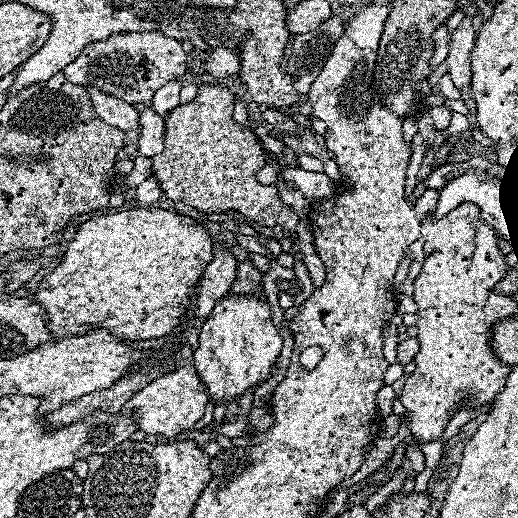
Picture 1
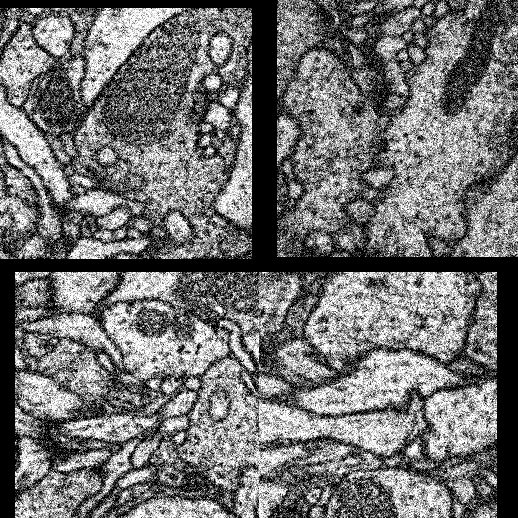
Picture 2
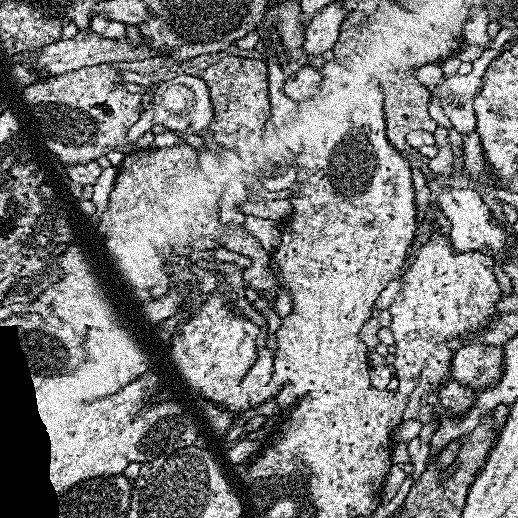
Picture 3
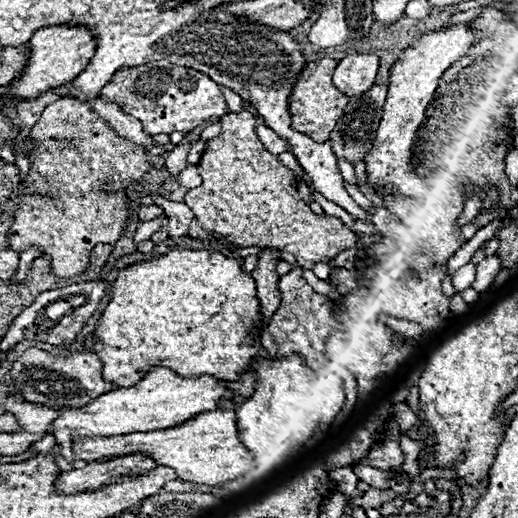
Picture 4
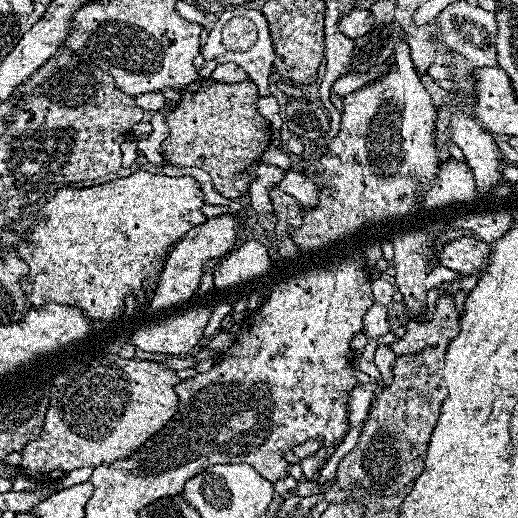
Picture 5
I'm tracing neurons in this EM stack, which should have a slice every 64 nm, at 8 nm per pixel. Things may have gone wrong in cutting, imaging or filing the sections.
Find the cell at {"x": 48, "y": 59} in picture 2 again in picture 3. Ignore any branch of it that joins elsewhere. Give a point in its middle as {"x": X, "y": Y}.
{"x": 239, "y": 87}

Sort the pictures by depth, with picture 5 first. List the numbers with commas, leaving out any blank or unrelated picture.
5, 3, 1, 4, 2

